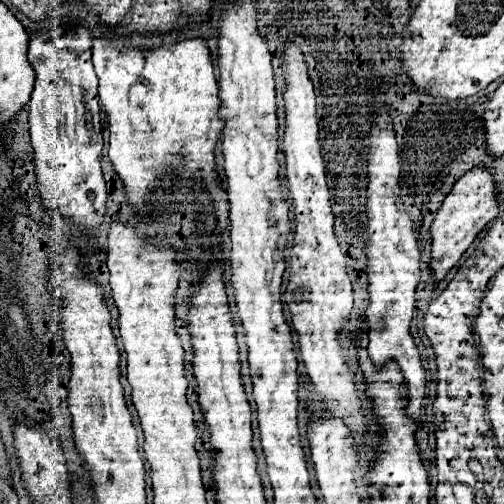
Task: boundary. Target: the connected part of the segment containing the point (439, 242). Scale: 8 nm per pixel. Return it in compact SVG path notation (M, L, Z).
M474 167L466 175L462 175L452 191L446 195L436 219L430 227L432 233L432 261L430 267L434 271L434 279L440 281L444 275L456 265L456 261L466 253L476 235L498 215L498 189L494 181L494 173L488 167Z

